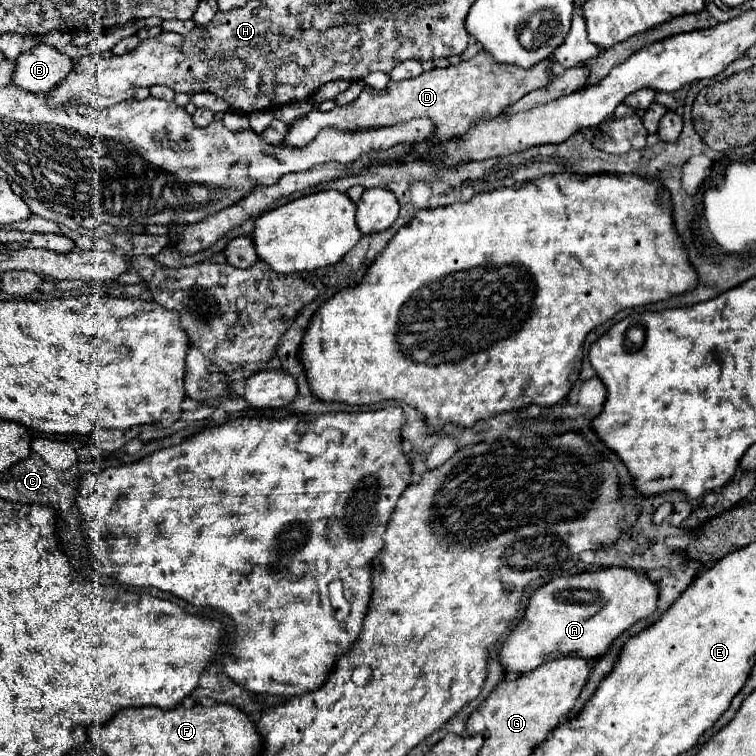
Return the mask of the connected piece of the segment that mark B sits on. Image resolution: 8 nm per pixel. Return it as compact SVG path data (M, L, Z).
M39 44L17 58L13 84L29 92L51 92L73 70L75 58L59 52L57 48Z

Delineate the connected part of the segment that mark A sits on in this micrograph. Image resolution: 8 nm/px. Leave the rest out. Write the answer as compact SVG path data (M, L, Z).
M611 566L551 580L531 596L523 620L501 648L501 664L507 672L527 674L559 656L601 658L619 634L655 612L657 598L657 584L633 568Z

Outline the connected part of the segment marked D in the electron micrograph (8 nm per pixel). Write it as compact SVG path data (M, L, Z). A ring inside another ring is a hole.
M481 50L473 58L459 62L459 66L447 68L433 68L423 72L417 78L409 78L403 82L389 82L385 90L375 90L365 86L363 92L355 102L349 106L335 106L329 112L313 110L309 116L295 120L289 126L289 134L283 144L307 144L311 142L323 128L335 126L345 130L357 128L379 128L379 126L393 126L413 118L431 118L437 124L439 140L449 140L449 136L457 136L465 132L473 122L481 116L497 116L517 100L521 100L531 90L537 90L551 82L551 66L553 60L541 60L529 70L523 70L515 64L499 64L491 52Z

